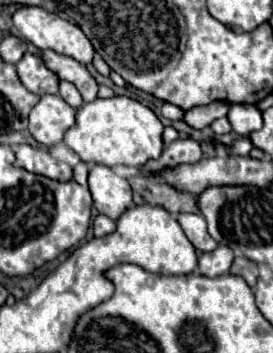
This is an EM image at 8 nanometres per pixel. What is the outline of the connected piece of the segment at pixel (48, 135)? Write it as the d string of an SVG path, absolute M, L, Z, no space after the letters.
M43 96L29 114L29 132L43 146L59 144L73 124L75 108L71 108L61 96Z

